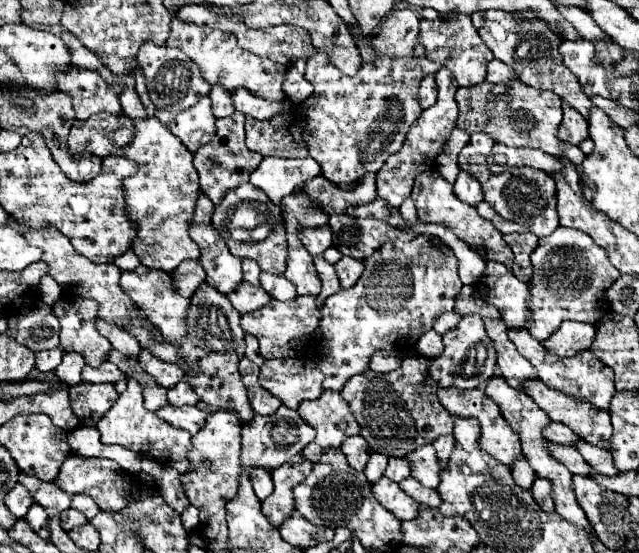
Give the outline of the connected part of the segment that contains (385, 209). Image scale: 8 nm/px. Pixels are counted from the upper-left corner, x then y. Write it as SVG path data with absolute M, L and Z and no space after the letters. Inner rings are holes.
M375 198L369 204L347 208L347 214L355 216L355 218L377 218L377 220L387 222L389 220L389 204L385 200L381 200L381 198Z

